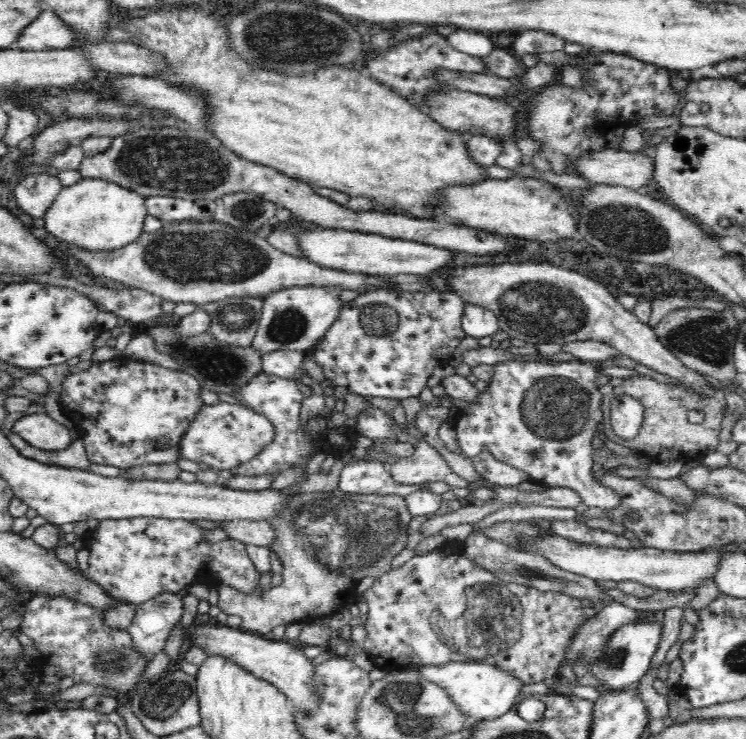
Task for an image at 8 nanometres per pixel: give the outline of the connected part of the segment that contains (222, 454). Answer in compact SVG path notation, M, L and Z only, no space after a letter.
M237 403L204 405L180 439L180 459L204 463L216 472L230 471L252 461L255 454L274 440L274 435L273 424L265 416Z

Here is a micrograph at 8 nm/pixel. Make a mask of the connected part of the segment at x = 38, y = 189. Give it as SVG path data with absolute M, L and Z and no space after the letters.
M46 173L28 176L17 183L13 192L18 207L34 220L45 218L63 188L57 176Z

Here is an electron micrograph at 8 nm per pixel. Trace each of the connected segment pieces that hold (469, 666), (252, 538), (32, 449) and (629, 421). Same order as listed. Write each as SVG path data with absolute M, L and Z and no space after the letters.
M448 662L442 666L430 665L418 670L418 675L446 690L458 710L470 717L472 722L500 718L506 714L518 700L520 690L524 686L522 681L510 675L508 671L485 663Z
M232 520L220 522L222 529L228 533L229 538L268 548L274 542L274 528L266 520Z
M10 433L8 439L10 439L10 443L20 451L20 454L23 454L23 456L26 456L31 460L66 469L90 471L92 462L87 458L86 449L81 443L80 438L72 441L66 449L55 451L36 448L35 446L28 444L28 442L23 438L20 438L17 434Z
M630 395L614 397L611 402L613 431L626 440L638 436L644 418L644 405Z

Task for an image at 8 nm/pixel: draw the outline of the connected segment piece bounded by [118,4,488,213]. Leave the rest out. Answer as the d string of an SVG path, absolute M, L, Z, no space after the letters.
M160 4L147 15L127 19L118 27L135 34L137 40L132 43L166 56L172 72L158 72L154 77L168 83L184 82L186 86L202 88L206 94L210 94L212 118L206 128L238 156L269 166L286 177L310 186L338 190L350 198L374 200L374 203L380 204L379 209L390 202L400 213L414 206L430 210L438 204L438 196L446 188L473 186L488 179L487 168L474 163L472 155L468 153L463 134L446 129L426 111L420 110L390 87L376 82L361 66L332 66L306 76L286 76L250 68L234 54L234 50L228 48L226 26L218 20L224 16L198 4Z

